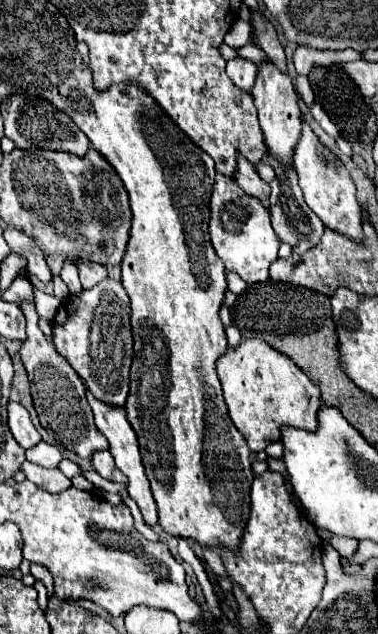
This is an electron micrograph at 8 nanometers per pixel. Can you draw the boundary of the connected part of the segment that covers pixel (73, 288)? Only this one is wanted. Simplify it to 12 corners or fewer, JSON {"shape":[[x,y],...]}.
{"shape":[[63,264],[59,278],[71,294],[81,292],[75,266]]}

